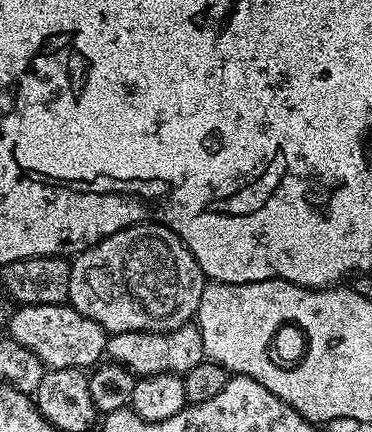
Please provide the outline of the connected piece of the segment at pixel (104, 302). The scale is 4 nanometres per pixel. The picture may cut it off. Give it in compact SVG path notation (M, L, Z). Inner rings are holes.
M147 220L112 232L81 254L73 255L68 302L88 320L96 320L107 335L120 332L175 330L197 315L207 277L192 252L167 226Z

